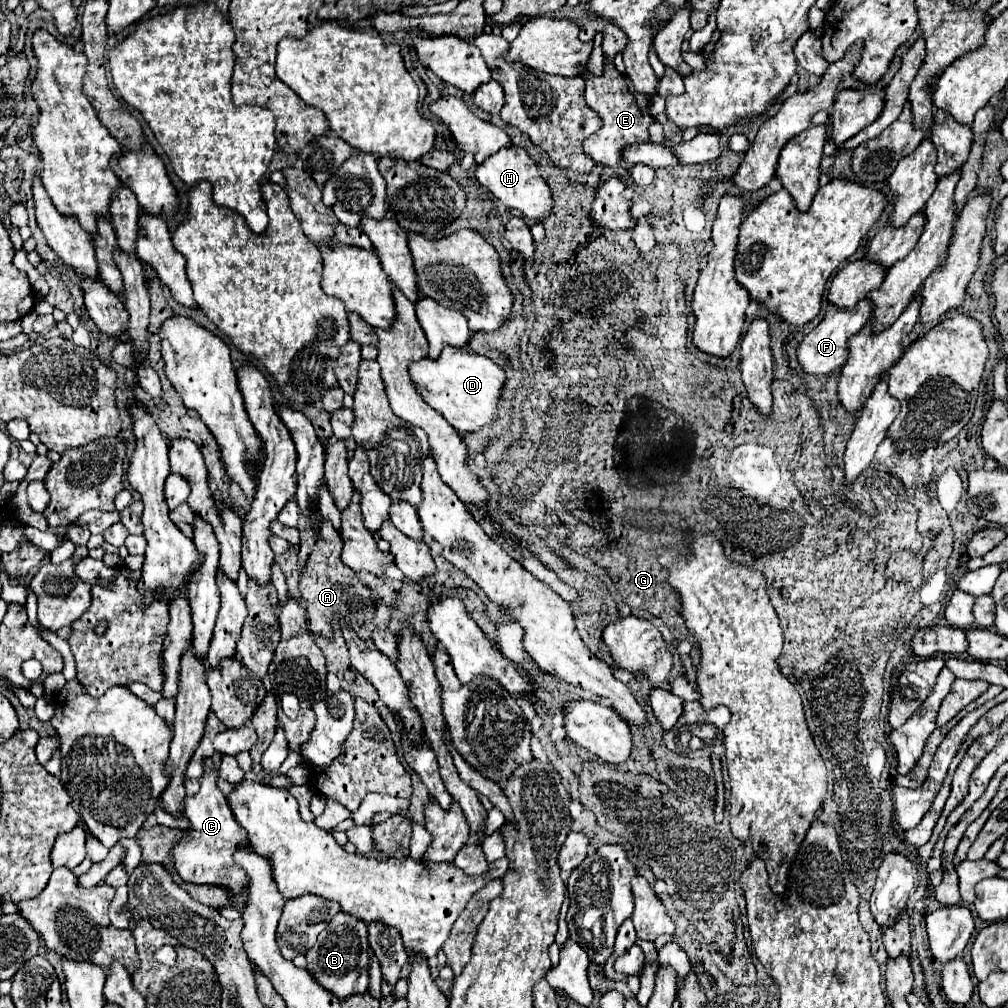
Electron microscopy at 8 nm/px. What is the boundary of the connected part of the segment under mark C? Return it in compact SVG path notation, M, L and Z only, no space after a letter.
M220 758L212 760L212 766L202 766L204 774L200 778L200 792L196 796L188 796L184 800L184 816L190 820L190 830L188 838L174 846L174 862L178 874L184 878L184 882L194 882L194 884L218 884L218 886L228 886L234 896L236 896L236 906L244 906L246 902L246 886L248 886L248 876L244 870L234 862L232 854L238 848L238 844L246 842L244 828L238 826L228 798L218 790L216 780L218 780L218 768L220 768Z

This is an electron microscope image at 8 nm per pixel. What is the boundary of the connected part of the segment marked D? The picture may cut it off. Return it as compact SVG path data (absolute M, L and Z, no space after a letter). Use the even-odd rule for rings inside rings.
M448 346L448 350L442 350L438 360L424 358L410 364L410 376L424 400L464 434L476 432L498 420L496 414L502 400L502 388L506 384L506 372L490 358L470 350L450 350Z

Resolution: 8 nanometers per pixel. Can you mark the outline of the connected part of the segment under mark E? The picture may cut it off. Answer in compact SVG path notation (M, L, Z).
M604 58L604 70L602 76L594 76L588 68L582 68L580 76L586 82L586 102L592 110L596 110L602 118L602 128L584 140L584 152L604 166L618 166L620 164L620 152L626 144L640 144L648 142L648 126L656 120L650 114L650 98L646 94L636 92L632 80L624 74L620 74L614 66L614 62Z

